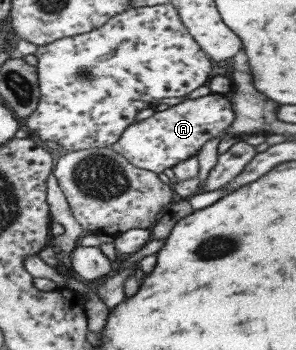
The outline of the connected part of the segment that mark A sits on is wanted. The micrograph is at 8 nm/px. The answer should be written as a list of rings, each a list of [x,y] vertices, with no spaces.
[[[209,93],[183,100],[162,111],[155,110],[152,116],[132,122],[110,147],[134,167],[153,171],[154,174],[163,173],[164,169],[196,155],[208,139],[221,138],[234,116],[228,95]]]

